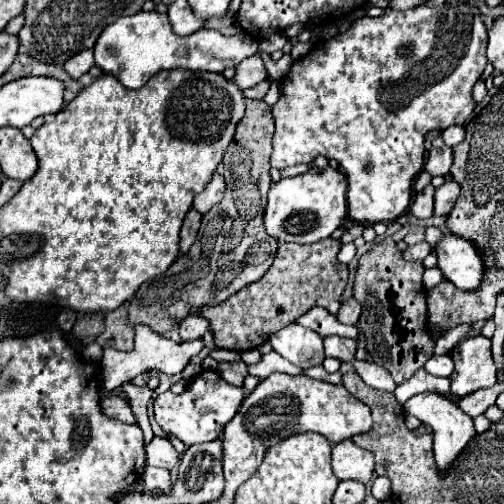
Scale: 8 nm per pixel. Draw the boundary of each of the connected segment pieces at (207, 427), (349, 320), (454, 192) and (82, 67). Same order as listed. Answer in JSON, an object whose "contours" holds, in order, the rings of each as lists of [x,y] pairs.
{"contours":[[[[202,370],[182,394],[162,392],[154,398],[154,418],[164,432],[174,434],[186,446],[212,442],[220,438],[224,426],[234,418],[244,402],[244,388],[224,382],[216,370]]],[[[348,298],[348,300],[340,306],[336,318],[338,318],[342,324],[356,324],[358,318],[360,318],[360,302],[356,302],[356,298]]],[[[446,180],[446,184],[442,184],[440,188],[436,188],[434,214],[436,216],[448,216],[450,210],[454,208],[458,196],[460,196],[460,186],[454,180]]],[[[84,50],[84,52],[78,52],[76,56],[72,56],[72,58],[64,64],[64,70],[70,74],[70,78],[78,80],[78,78],[80,78],[82,74],[86,74],[92,66],[94,66],[92,50]]]]}

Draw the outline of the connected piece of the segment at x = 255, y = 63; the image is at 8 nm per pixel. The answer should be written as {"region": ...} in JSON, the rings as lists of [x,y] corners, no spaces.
{"region":[[[260,54],[250,56],[248,60],[242,60],[242,64],[236,66],[236,76],[234,82],[240,90],[246,88],[254,88],[256,84],[260,84],[262,80],[268,80],[268,72],[260,60]]]}

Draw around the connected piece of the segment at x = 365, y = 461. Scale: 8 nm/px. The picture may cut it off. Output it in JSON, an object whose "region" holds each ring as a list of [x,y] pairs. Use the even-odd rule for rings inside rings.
{"region":[[[344,440],[344,444],[332,448],[332,470],[340,482],[356,480],[366,484],[372,478],[374,460],[368,450],[356,448],[352,440]]]}

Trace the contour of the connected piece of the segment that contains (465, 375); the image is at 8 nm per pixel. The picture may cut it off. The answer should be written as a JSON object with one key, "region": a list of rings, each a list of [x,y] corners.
{"region":[[[478,334],[462,340],[450,356],[454,360],[454,372],[450,376],[452,392],[458,396],[496,384],[496,366],[486,336]]]}

